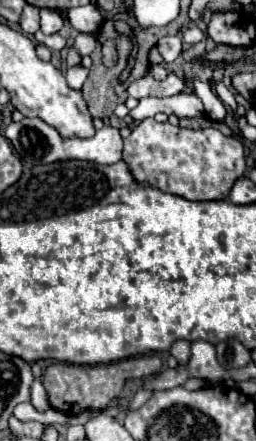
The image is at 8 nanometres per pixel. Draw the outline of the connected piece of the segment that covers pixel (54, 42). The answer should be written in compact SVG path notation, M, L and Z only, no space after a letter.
M36 31L34 37L36 37L38 43L42 43L42 45L46 45L48 49L54 49L54 51L60 51L60 49L66 47L66 41L64 41L58 33L54 33L54 35L44 35L42 31Z

